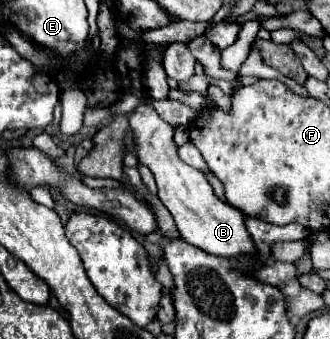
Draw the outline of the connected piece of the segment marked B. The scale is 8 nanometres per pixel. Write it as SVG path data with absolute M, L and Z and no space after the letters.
M142 97L142 103L138 103L138 107L130 113L128 121L130 121L130 131L134 135L138 163L146 165L154 173L154 179L158 185L158 197L162 205L172 213L180 235L188 243L220 257L236 257L240 253L254 253L254 243L244 227L244 215L232 205L220 201L214 195L214 189L204 177L204 173L186 165L180 159L178 145L174 143L174 127L168 125L152 109L146 97Z

